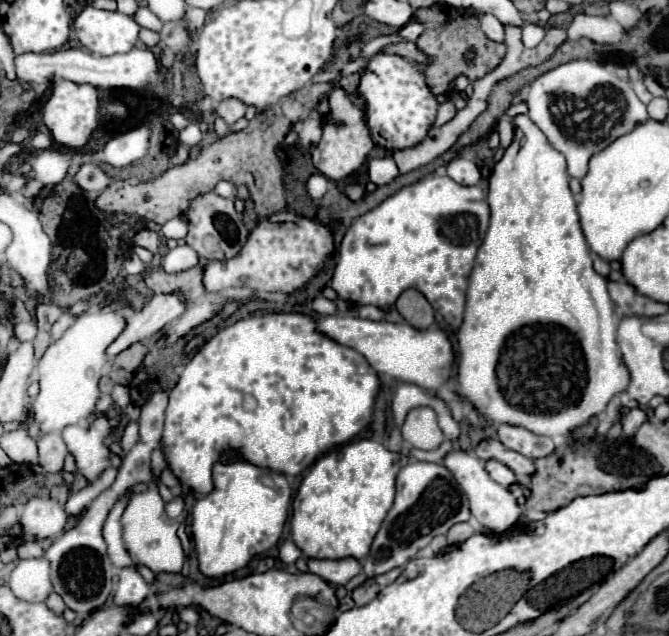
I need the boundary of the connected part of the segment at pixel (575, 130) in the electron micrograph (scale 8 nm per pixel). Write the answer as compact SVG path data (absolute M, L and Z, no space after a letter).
M574 59L536 77L522 91L528 105L528 117L542 129L550 145L564 153L568 175L582 179L588 159L602 151L610 141L634 129L636 123L648 119L646 105L636 97L632 85L618 79L596 59Z

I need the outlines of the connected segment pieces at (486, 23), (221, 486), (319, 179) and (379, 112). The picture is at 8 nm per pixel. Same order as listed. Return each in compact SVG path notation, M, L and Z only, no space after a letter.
M478 15L480 21L480 29L492 39L492 41L504 41L504 25L498 23L498 19L494 19L494 15Z
M246 461L214 465L214 491L198 499L192 509L192 537L200 571L206 577L224 577L248 565L248 561L274 547L288 517L292 491L286 477L260 469Z
M315 173L307 181L307 191L314 201L322 199L322 195L328 189L328 179L322 173Z
M386 51L372 55L362 69L358 81L358 95L366 99L364 123L370 131L374 145L386 151L408 149L422 143L422 139L426 139L430 127L434 125L438 111L436 95L430 91L430 87L426 87L422 67L400 55Z

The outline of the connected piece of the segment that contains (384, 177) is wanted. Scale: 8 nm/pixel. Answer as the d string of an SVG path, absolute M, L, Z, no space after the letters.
M391 156L368 161L368 177L374 185L386 185L398 175L398 167Z

